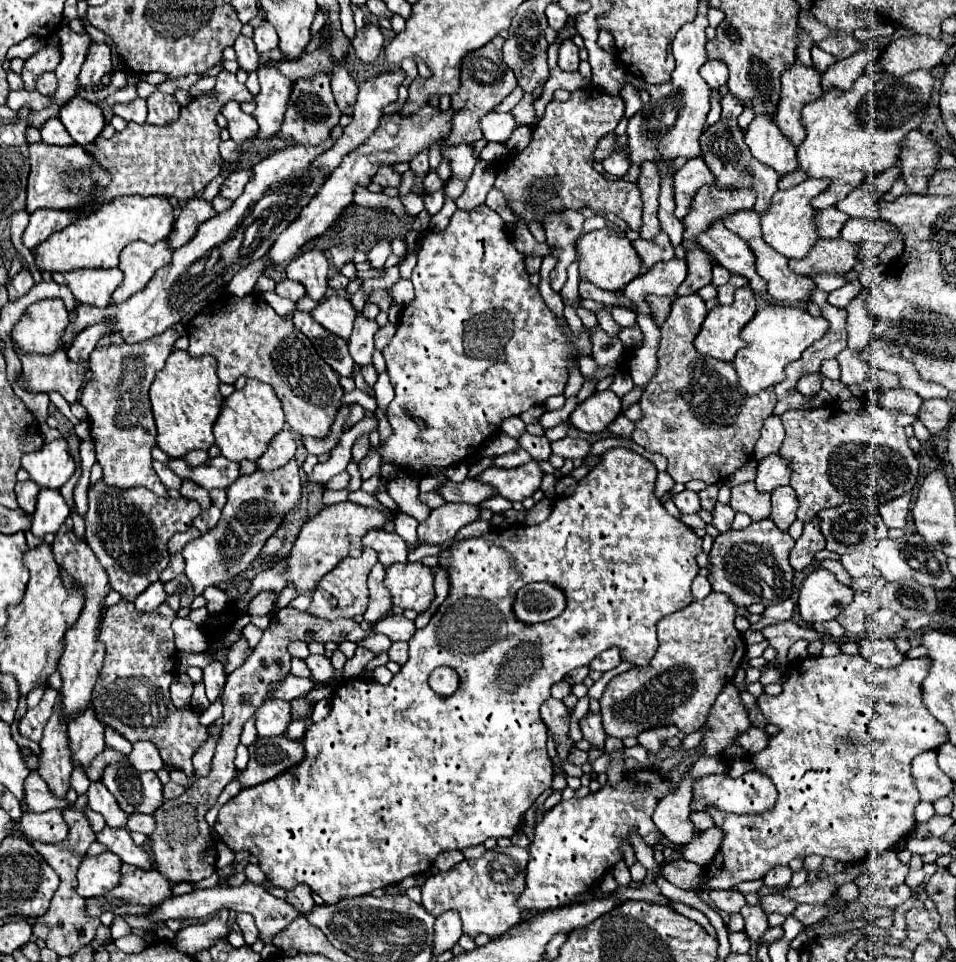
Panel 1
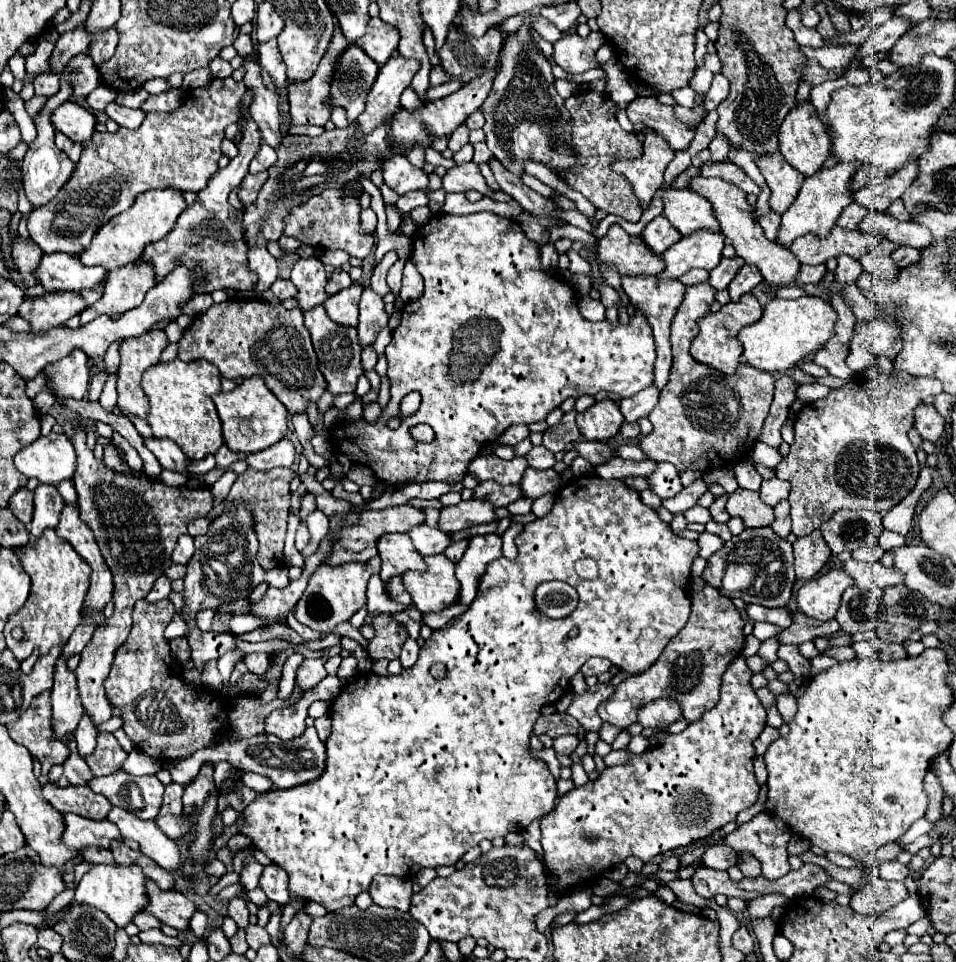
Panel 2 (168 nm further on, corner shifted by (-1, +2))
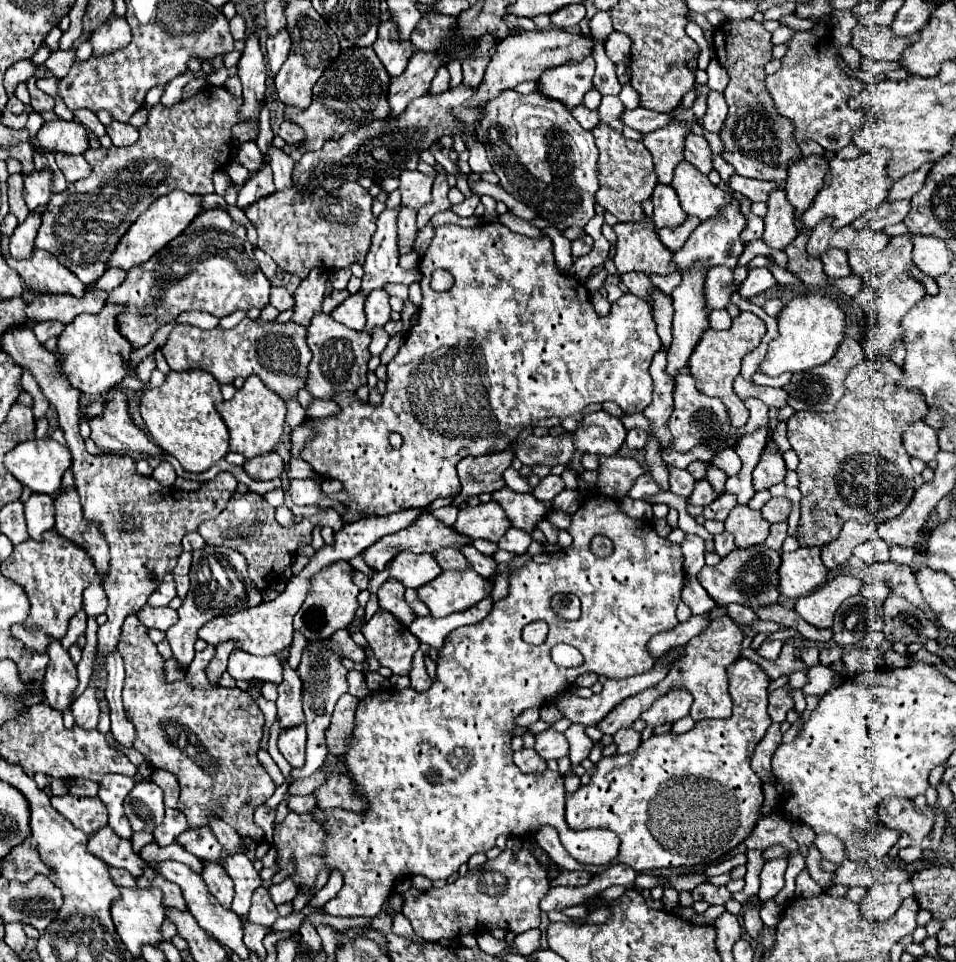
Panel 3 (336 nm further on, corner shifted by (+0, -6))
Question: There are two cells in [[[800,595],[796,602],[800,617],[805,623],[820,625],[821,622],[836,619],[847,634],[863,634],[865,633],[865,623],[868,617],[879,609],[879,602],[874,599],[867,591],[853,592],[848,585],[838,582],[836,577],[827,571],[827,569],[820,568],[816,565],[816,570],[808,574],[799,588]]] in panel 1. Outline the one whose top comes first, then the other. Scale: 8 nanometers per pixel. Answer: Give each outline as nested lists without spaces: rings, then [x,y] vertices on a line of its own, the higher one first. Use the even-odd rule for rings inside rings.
[[[819,565],[808,574],[799,591],[796,604],[800,617],[806,624],[814,626],[836,619],[852,602],[854,595],[850,586],[838,582],[830,571]]]
[[[857,591],[854,592],[852,602],[836,617],[836,620],[846,629],[847,634],[863,634],[868,617],[879,607],[879,602],[870,593]]]

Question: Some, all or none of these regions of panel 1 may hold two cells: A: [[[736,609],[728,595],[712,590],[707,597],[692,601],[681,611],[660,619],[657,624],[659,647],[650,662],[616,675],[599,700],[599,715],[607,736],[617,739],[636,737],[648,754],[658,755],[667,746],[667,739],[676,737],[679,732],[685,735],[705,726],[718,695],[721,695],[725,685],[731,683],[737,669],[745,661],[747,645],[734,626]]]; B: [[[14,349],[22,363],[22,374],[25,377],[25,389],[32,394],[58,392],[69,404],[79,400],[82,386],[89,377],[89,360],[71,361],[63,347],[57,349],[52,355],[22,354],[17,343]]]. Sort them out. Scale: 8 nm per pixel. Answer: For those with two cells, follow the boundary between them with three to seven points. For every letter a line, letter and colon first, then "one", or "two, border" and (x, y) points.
A: two, border (679, 731), (675, 726), (665, 725), (641, 732), (636, 737)
B: one

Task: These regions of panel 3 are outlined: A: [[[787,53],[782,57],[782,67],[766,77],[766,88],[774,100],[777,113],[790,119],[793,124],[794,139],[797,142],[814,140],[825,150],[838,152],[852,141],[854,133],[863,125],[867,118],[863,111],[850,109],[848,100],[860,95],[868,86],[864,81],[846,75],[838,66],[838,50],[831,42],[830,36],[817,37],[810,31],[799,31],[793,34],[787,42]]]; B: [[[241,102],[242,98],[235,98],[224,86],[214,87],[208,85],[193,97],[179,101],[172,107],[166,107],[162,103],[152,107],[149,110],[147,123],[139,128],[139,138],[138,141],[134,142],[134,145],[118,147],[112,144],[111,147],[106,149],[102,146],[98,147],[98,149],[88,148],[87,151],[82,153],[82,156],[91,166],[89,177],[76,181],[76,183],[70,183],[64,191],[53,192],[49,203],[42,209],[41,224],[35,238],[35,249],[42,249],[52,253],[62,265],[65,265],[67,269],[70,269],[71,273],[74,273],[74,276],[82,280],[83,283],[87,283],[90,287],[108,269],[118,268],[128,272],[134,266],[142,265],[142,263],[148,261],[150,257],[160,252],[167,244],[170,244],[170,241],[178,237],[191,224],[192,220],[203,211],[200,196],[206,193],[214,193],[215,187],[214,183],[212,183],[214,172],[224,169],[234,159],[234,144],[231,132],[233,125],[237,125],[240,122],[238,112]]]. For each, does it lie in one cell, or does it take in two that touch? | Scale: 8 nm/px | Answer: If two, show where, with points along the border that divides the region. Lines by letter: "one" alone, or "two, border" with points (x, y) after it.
A: one
B: two, border (199, 196), (181, 189), (170, 190), (159, 196), (115, 244), (104, 264), (107, 269)

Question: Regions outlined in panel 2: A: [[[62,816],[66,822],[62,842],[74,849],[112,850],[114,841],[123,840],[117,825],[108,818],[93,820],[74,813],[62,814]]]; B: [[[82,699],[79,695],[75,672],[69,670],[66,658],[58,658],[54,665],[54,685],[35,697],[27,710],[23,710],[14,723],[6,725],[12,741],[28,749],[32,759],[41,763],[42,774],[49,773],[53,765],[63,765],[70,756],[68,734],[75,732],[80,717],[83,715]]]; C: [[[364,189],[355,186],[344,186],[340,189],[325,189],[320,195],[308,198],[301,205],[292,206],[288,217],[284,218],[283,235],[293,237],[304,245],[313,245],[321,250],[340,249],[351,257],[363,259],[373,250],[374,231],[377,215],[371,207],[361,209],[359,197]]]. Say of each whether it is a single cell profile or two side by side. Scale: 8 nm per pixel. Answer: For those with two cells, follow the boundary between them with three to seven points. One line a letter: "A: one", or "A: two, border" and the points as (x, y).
A: one
B: two, border (50, 690), (52, 729), (54, 734), (67, 744)
C: two, border (362, 210), (359, 215), (361, 228), (365, 232), (373, 234)

